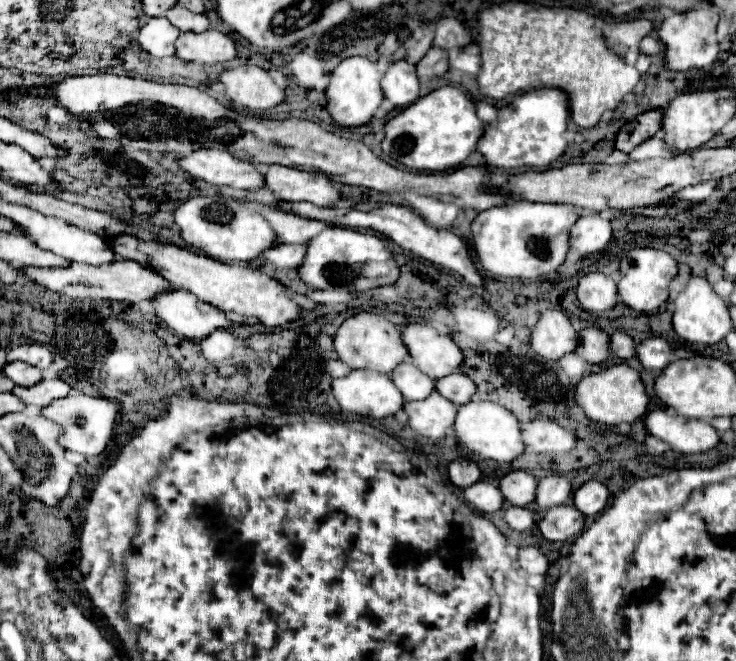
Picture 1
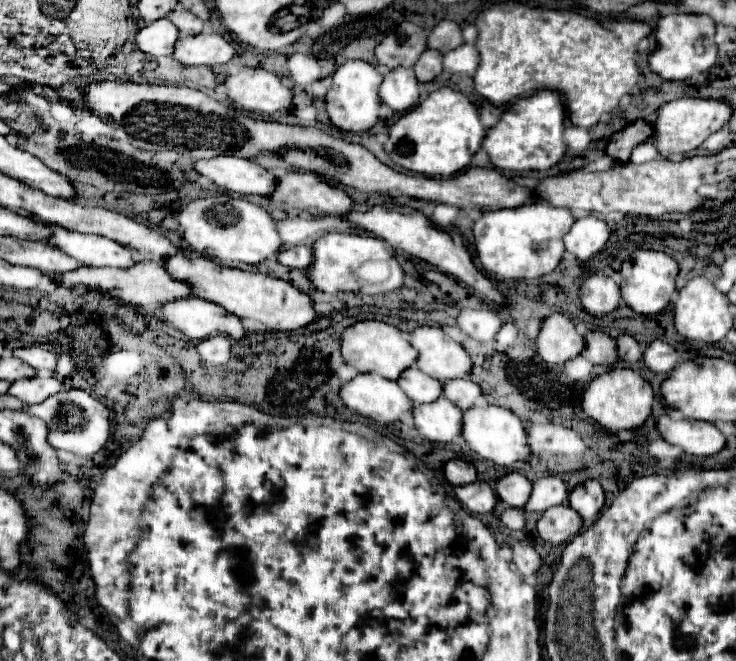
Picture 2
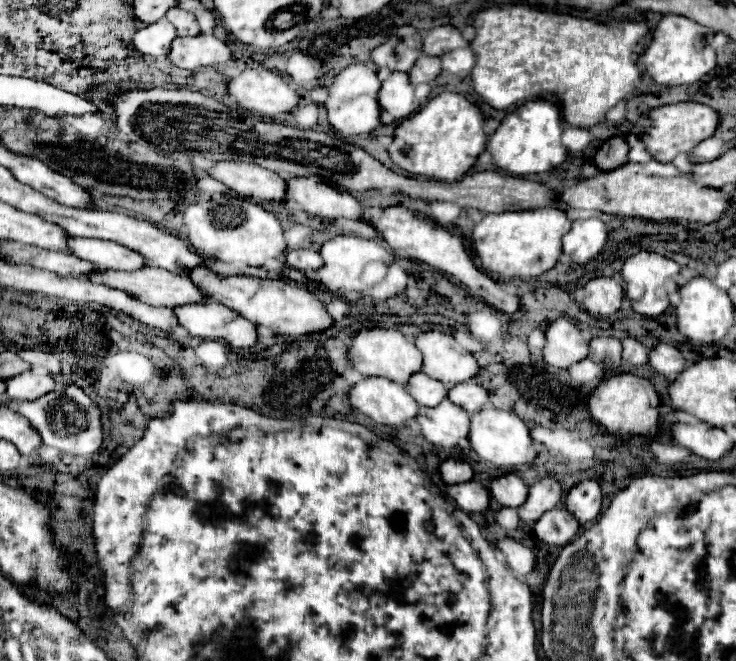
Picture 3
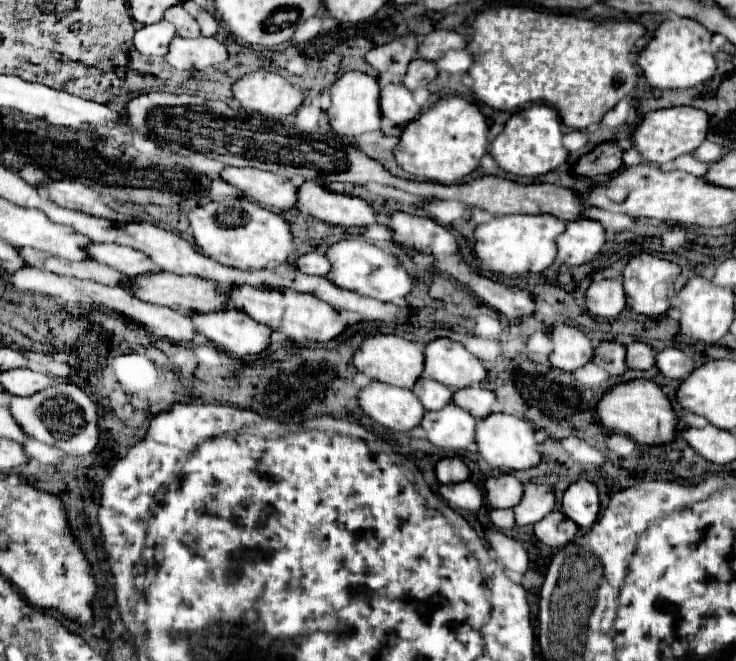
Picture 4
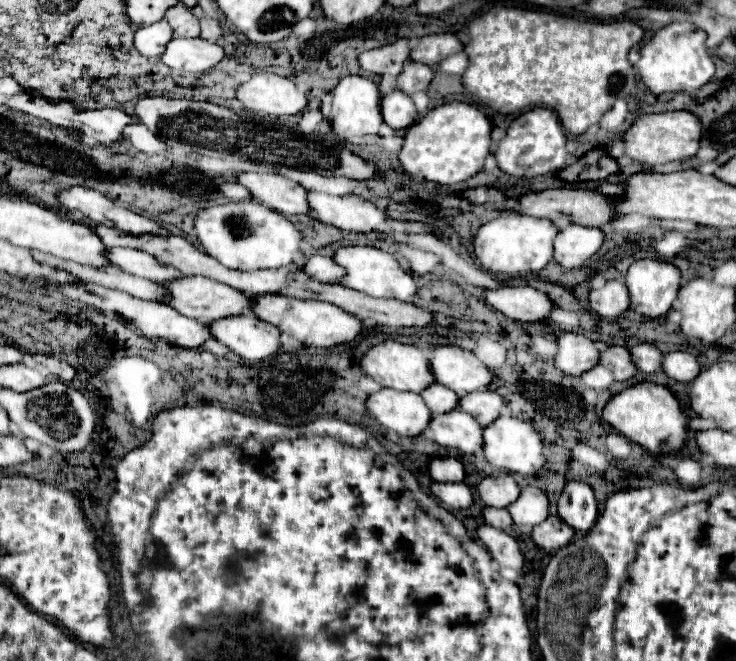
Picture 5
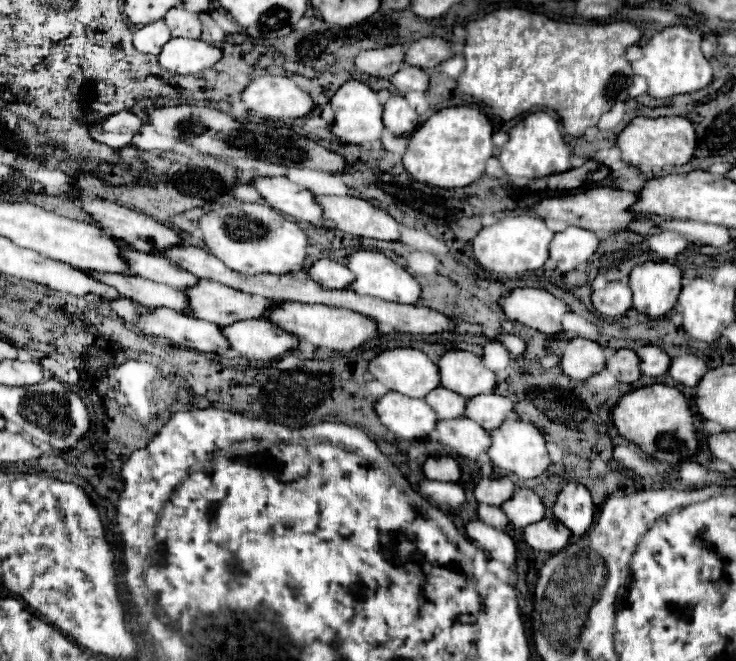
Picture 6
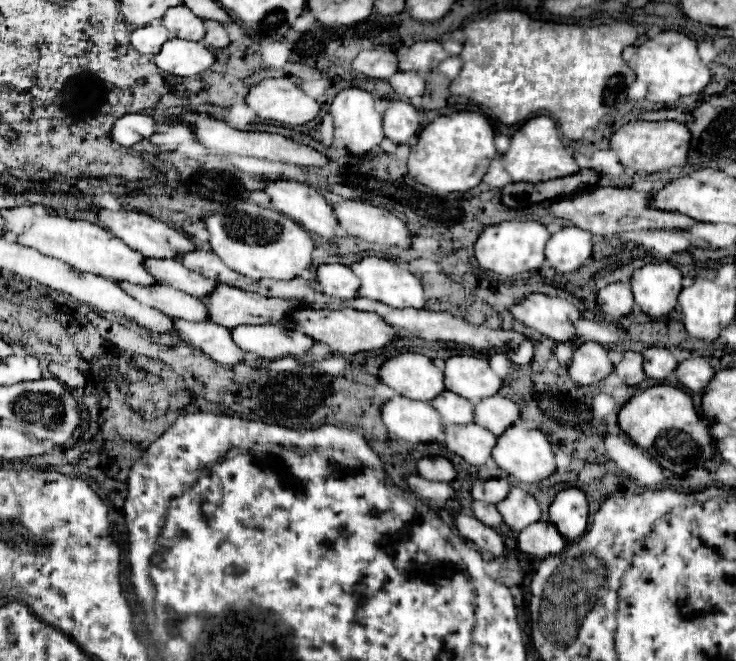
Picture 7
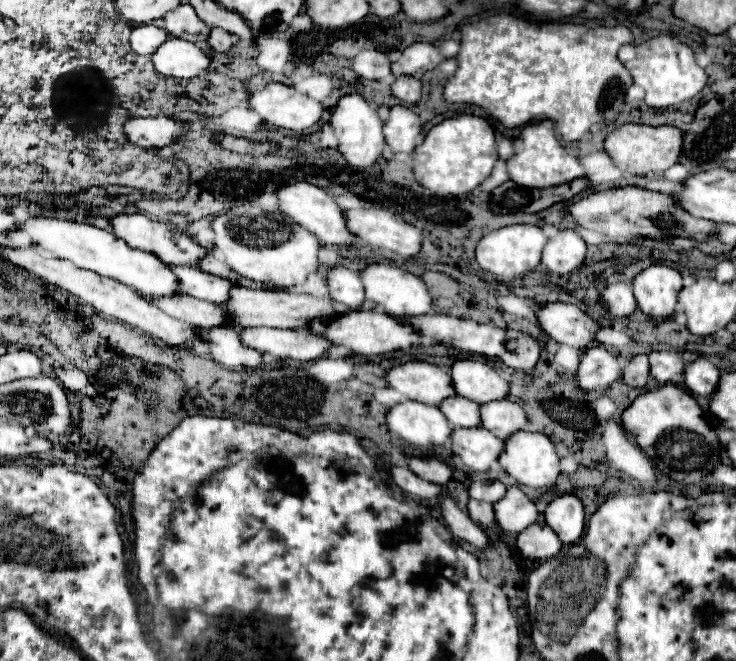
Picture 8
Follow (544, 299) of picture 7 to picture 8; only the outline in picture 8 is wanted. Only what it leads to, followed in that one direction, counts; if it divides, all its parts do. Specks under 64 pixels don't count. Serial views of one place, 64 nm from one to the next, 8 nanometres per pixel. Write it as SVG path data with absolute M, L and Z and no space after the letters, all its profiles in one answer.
M552 302L546 304L544 308L538 308L536 316L540 328L560 344L568 344L584 350L588 344L594 342L592 330L598 328L598 322L588 318L574 304Z

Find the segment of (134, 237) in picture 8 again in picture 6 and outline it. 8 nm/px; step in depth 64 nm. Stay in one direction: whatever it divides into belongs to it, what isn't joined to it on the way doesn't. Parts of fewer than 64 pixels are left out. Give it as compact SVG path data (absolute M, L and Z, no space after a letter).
M80 194L78 196L80 200L80 206L84 212L88 212L92 216L94 222L98 222L106 232L110 232L112 236L116 238L122 238L126 240L134 250L138 252L146 252L146 254L160 254L160 248L170 248L172 244L180 242L180 236L166 228L164 224L156 222L154 218L146 216L146 214L138 214L134 210L128 210L128 208L122 208L122 206L116 206L114 202L110 200L104 200L104 198L92 198L92 196L86 196L86 194Z

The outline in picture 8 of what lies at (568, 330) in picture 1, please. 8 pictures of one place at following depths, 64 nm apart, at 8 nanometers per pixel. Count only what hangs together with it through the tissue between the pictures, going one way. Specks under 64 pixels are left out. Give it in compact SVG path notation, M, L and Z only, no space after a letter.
M590 346L582 354L580 366L576 370L576 382L584 390L602 392L620 378L620 372L620 364L608 350L600 346Z

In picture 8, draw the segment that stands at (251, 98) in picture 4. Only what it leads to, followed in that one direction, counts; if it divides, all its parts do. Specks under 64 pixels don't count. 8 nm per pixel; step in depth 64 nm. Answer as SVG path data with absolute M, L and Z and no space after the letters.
M270 82L262 90L254 90L250 94L250 108L266 122L292 132L310 128L324 114L324 106L320 102L282 82Z

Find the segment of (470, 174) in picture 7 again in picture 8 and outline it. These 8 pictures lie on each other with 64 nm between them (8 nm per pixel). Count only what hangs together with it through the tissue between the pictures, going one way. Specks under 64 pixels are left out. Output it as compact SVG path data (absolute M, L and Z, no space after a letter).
M472 114L448 118L436 124L426 132L422 144L418 144L412 154L416 180L436 196L472 192L484 178L490 176L496 160L498 152L492 126L484 118Z

